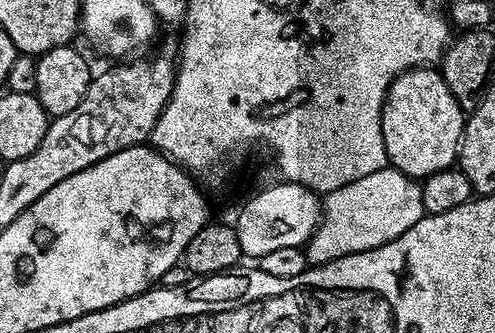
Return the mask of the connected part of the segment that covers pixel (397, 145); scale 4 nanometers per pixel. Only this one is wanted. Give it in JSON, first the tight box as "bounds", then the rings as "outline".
{"bounds":[381,67,466,181],"outline":[[[410,67],[393,79],[383,101],[381,128],[388,166],[418,181],[454,166],[459,159],[466,118],[459,101],[455,101],[451,89],[447,89],[447,81],[443,81],[440,70]]]}

